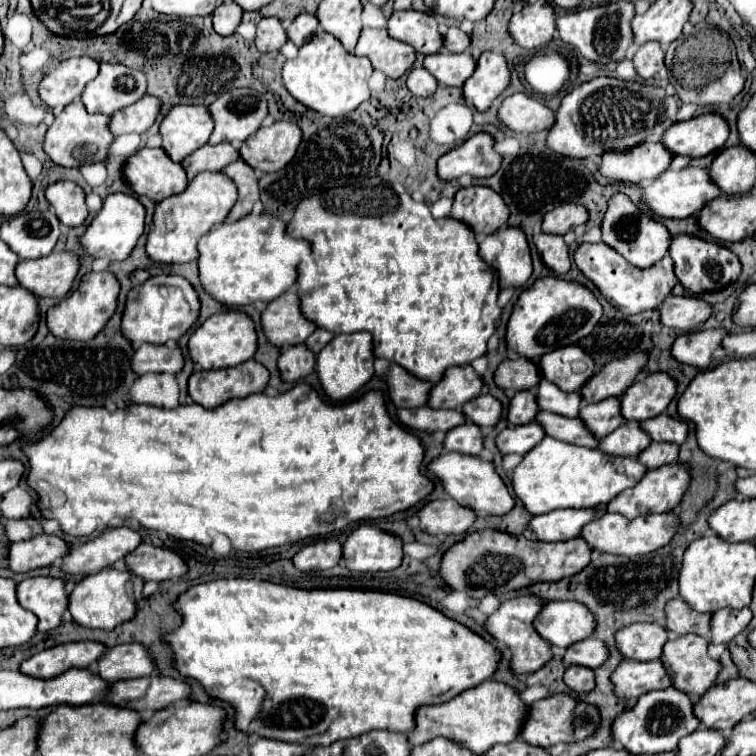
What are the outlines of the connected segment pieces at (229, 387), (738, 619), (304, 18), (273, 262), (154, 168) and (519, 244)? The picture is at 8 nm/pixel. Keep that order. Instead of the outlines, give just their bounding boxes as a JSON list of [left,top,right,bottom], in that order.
[[189,359,269,409],[711,607,753,645],[287,13,319,47],[197,215,311,307],[123,147,187,203],[479,227,533,289]]

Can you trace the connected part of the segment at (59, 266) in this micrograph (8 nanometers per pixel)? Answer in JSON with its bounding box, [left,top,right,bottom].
[15,251,79,297]

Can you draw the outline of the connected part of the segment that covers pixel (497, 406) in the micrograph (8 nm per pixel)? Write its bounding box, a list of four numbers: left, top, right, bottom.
[463,395,501,427]

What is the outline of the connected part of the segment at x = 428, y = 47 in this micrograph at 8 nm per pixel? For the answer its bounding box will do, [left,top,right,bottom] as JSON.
[387,9,441,55]

